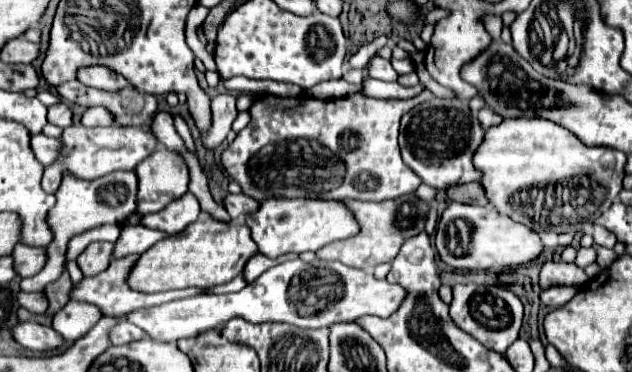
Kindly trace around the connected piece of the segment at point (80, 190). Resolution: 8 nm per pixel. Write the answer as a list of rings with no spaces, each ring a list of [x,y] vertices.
[[[111,172],[103,178],[97,180],[77,180],[73,176],[65,176],[59,190],[55,192],[57,204],[51,208],[49,216],[47,216],[47,226],[53,234],[51,244],[45,246],[45,254],[47,254],[47,262],[45,268],[31,276],[21,280],[21,290],[23,292],[39,292],[45,288],[45,284],[57,280],[61,276],[61,272],[65,270],[65,248],[67,248],[67,240],[79,232],[85,232],[89,228],[95,226],[103,226],[103,224],[121,224],[123,220],[127,220],[133,212],[135,212],[135,200],[137,200],[137,176],[135,172]]]

